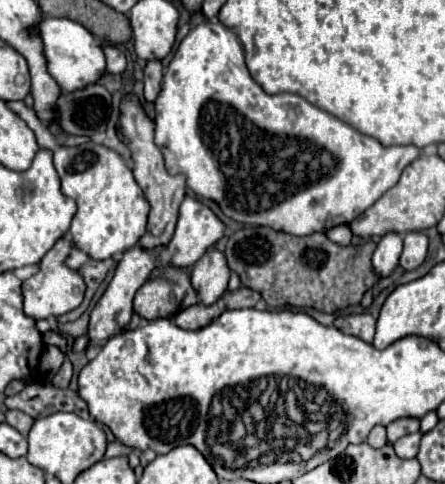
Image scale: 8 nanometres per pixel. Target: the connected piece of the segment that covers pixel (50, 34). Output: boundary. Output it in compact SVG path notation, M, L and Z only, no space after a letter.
M44 17L44 21L40 23L40 35L44 41L44 55L48 61L50 75L58 81L62 91L72 93L78 89L86 89L88 85L94 85L104 77L106 73L104 49L96 43L94 35L78 21L66 17L62 19Z

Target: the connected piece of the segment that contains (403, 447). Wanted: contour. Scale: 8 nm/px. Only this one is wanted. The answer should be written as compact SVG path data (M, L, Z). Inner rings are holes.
M412 433L412 435L400 437L400 439L394 443L394 451L396 451L396 455L398 455L400 459L414 459L416 453L418 453L420 437L422 437L422 433Z

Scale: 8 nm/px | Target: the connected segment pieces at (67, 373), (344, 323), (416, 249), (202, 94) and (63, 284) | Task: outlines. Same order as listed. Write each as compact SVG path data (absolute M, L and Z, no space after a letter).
M66 356L64 363L62 364L57 374L53 377L51 383L56 387L68 388L72 376L73 376L73 366Z
M370 313L346 315L346 317L336 317L334 327L338 327L346 335L354 335L366 343L372 343L376 333L376 319Z
M418 231L406 233L404 235L404 251L400 257L400 267L404 271L418 269L426 259L426 251L428 251L428 237L424 233L418 233Z
M206 21L198 27L194 27L184 41L180 43L174 59L170 61L164 77L162 77L162 91L154 103L154 113L156 113L156 145L162 149L164 153L164 161L166 161L166 169L170 171L170 175L184 175L186 177L186 185L202 199L210 199L214 203L218 203L218 207L222 209L222 213L234 221L246 223L246 225L262 225L262 227L270 227L274 231L282 231L282 233L290 233L290 235L310 235L310 233L318 233L318 231L328 231L336 225L346 225L350 221L354 221L360 213L364 213L376 199L380 199L390 187L394 187L404 171L404 167L414 161L420 155L418 147L412 145L396 145L396 147L382 147L376 139L366 137L362 133L358 133L356 129L352 129L348 123L340 121L338 117L326 113L324 109L308 103L304 97L294 95L294 93L282 93L282 95L268 95L264 93L264 89L252 79L246 61L244 61L244 47L238 39L238 35L218 23L218 21Z
M68 235L60 237L54 247L44 255L44 259L40 261L40 269L38 273L34 273L30 279L26 279L22 283L22 295L24 295L24 313L32 319L48 319L48 317L60 317L72 309L76 309L86 293L86 283L84 277L66 265L66 259L70 257L74 249L72 239L68 239Z

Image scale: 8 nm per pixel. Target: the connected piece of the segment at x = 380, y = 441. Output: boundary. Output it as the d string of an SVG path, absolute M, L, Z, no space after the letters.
M376 425L368 435L368 445L374 449L380 449L386 445L386 429L382 425Z

